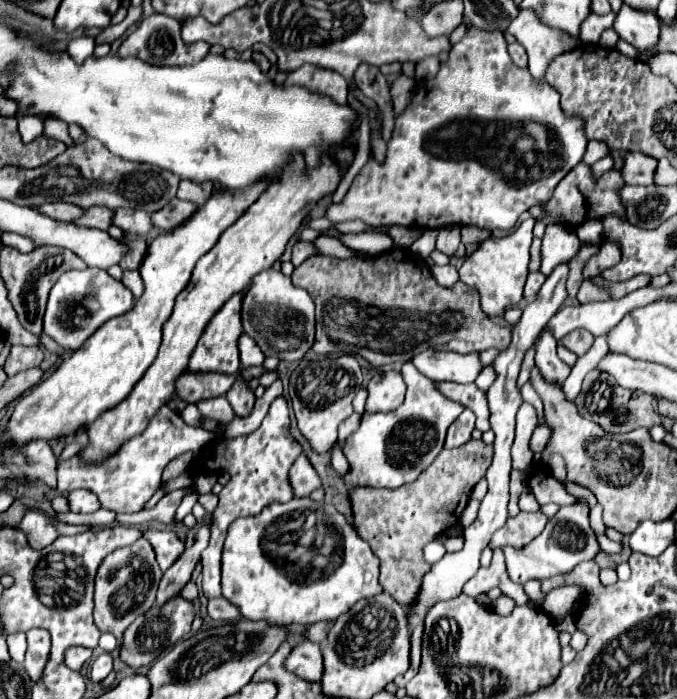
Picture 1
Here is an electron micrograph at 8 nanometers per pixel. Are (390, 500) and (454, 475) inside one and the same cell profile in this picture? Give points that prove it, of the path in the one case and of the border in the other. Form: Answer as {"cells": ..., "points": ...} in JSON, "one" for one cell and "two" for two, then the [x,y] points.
{"cells":"one","points":[[425,491]]}

